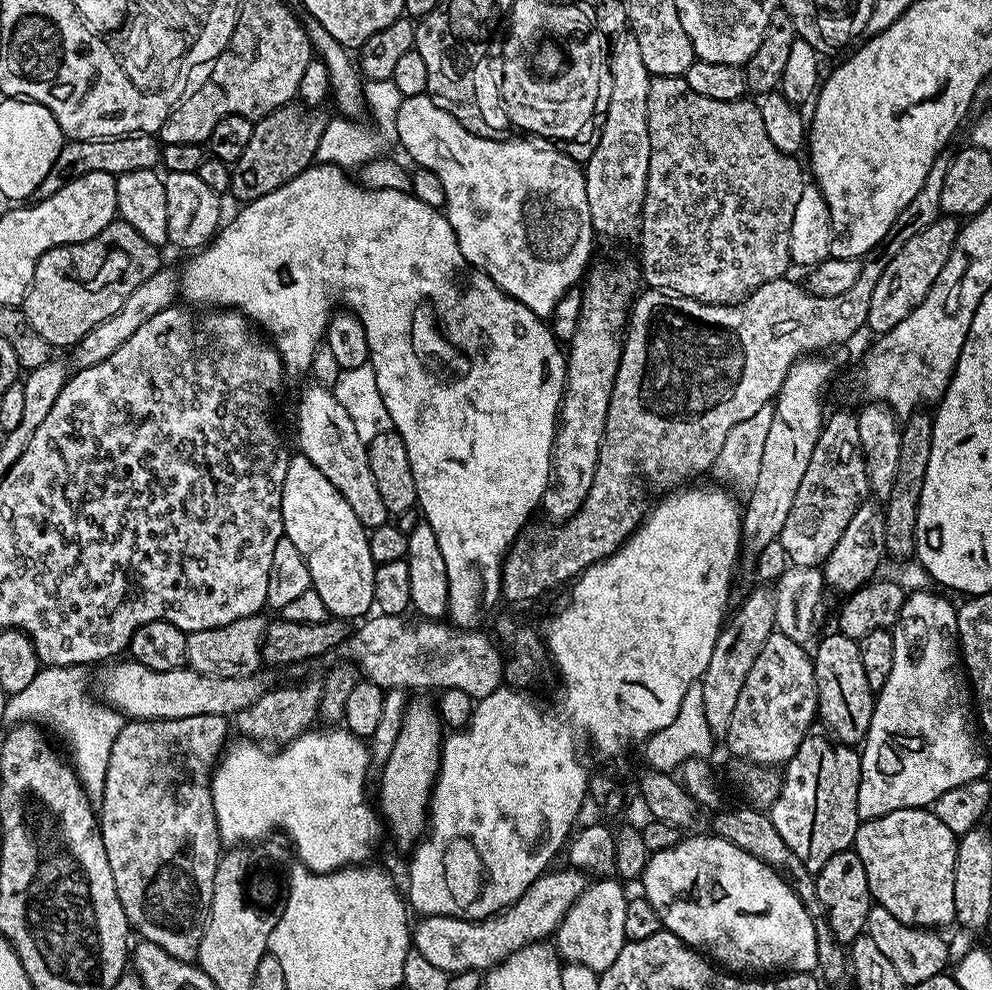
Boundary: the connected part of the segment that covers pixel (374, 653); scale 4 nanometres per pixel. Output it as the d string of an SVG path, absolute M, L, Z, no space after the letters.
M373 615L365 619L360 629L353 631L346 641L347 659L358 669L365 680L372 680L382 689L453 688L470 694L473 701L482 699L486 694L494 694L505 683L505 657L491 635L483 636L480 630L461 630L446 622L421 619L420 624L407 624L404 616Z

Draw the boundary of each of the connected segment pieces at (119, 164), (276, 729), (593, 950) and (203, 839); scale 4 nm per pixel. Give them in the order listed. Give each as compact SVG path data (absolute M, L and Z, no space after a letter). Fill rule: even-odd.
M131 132L129 136L108 136L105 140L68 140L62 144L57 161L38 186L36 196L50 196L53 192L62 190L62 186L66 186L71 180L77 180L79 176L86 174L105 172L118 177L134 170L155 169L160 164L161 147L161 141L147 132Z
M317 678L317 680L300 680L297 684L284 684L281 688L269 687L257 700L250 702L250 706L246 706L246 710L236 713L234 717L235 731L237 728L241 737L257 741L264 746L283 746L292 740L297 740L302 733L309 731L315 725L312 723L317 723L323 686L323 679Z
M600 878L597 884L589 883L584 892L570 906L568 913L554 933L554 947L561 959L567 963L588 966L590 970L601 973L611 966L614 958L626 943L626 906L629 893L624 893L625 885L616 878ZM612 879L612 880L608 880ZM624 887L624 888L623 888Z
M194 714L194 718L169 720L129 719L122 726L118 739L114 742L114 750L110 750L110 766L106 770L104 798L98 804L98 823L102 846L106 846L106 862L110 862L110 874L114 874L114 886L118 890L118 898L122 902L122 910L129 925L135 931L137 928L143 939L154 942L154 946L162 946L166 954L189 962L195 961L198 946L202 946L202 934L206 930L214 894L214 874L218 870L218 862L222 855L222 841L212 805L212 774L216 771L217 763L229 743L228 728L230 732L229 721L218 714Z

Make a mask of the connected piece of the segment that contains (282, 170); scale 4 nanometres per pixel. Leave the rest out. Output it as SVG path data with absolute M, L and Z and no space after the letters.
M293 102L259 117L253 123L250 142L246 145L242 158L231 165L231 195L236 195L240 202L257 200L278 190L278 186L298 178L298 174L312 167L316 160L318 142L330 119L329 113L320 111L324 110L312 111L299 102Z

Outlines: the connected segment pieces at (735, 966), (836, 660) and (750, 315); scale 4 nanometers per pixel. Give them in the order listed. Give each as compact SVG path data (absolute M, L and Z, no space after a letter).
M707 835L682 838L674 846L649 855L642 894L658 914L661 925L688 947L703 950L721 969L732 974L812 972L818 958L816 920L798 894L780 873L754 858L754 854L746 854L746 850L718 835Z
M833 631L833 636L821 639L814 648L816 665L816 706L819 719L828 723L827 731L839 743L849 746L859 745L868 737L870 718L874 707L874 694L860 661L860 645L843 632Z
M942 154L938 158L934 158L934 162L930 166L930 174L926 174L926 182L922 182L922 190L918 190L918 194L914 194L914 199L911 200L910 206L906 206L906 210L902 210L902 214L898 214L898 218L894 218L890 230L886 230L886 238L882 238L882 242L878 242L878 246L874 246L872 251L868 253L866 259L861 263L858 282L854 282L854 286L850 286L850 290L846 290L846 294L838 294L835 298L813 296L807 287L800 285L799 288L794 281L788 280L789 278L771 280L762 286L758 286L756 292L751 292L738 304L703 304L701 300L691 300L689 296L677 296L670 292L658 292L655 290L644 290L641 296L639 293L630 305L626 335L622 340L623 348L620 354L620 365L616 371L614 386L610 394L610 406L606 414L604 441L600 447L598 466L594 474L594 486L590 486L590 494L586 494L586 502L582 502L578 514L574 514L569 520L557 524L552 522L536 524L537 522L532 522L517 534L516 541L512 543L512 547L504 555L500 570L500 587L503 599L505 601L507 599L536 600L539 596L546 595L551 588L558 587L559 584L566 583L565 585L567 585L569 582L575 581L576 577L584 569L590 567L591 564L596 564L599 560L604 560L610 554L614 554L639 528L657 498L663 497L677 486L691 481L688 480L691 476L696 476L699 472L707 473L718 454L721 453L722 446L725 445L726 434L730 433L734 425L745 421L746 418L753 417L762 407L766 407L770 402L775 401L782 382L786 382L786 374L790 370L790 366L794 366L796 360L800 359L801 356L823 353L828 350L824 348L832 348L835 344L844 344L859 328L863 329L868 322L870 297L874 294L874 286L878 286L878 278L882 278L882 270L890 262L890 258L894 258L894 254L898 254L898 250L902 250L902 246L906 246L906 242L910 238L914 238L914 234L918 234L918 230L926 230L926 226L930 226L930 222L940 219L942 215L940 210L942 182L946 178L946 170L949 163L950 160L947 155Z

